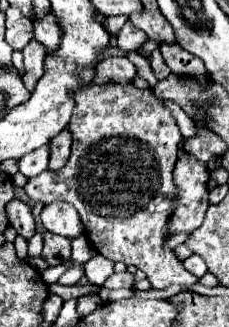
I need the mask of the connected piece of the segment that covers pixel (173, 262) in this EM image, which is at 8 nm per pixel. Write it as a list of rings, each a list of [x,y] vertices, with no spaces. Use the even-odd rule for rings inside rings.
[[[132,83],[82,85],[82,89],[72,93],[72,99],[76,101],[76,107],[68,123],[74,139],[70,159],[58,171],[44,171],[38,177],[32,177],[24,187],[26,195],[32,199],[32,203],[42,205],[66,201],[78,211],[80,219],[96,219],[96,243],[100,255],[144,271],[154,289],[166,289],[170,285],[188,287],[198,283],[198,277],[186,271],[174,249],[166,245],[170,235],[168,221],[176,205],[176,185],[172,181],[172,171],[182,141],[180,129],[170,109],[166,109],[162,99],[154,97],[152,89],[136,89]]]

